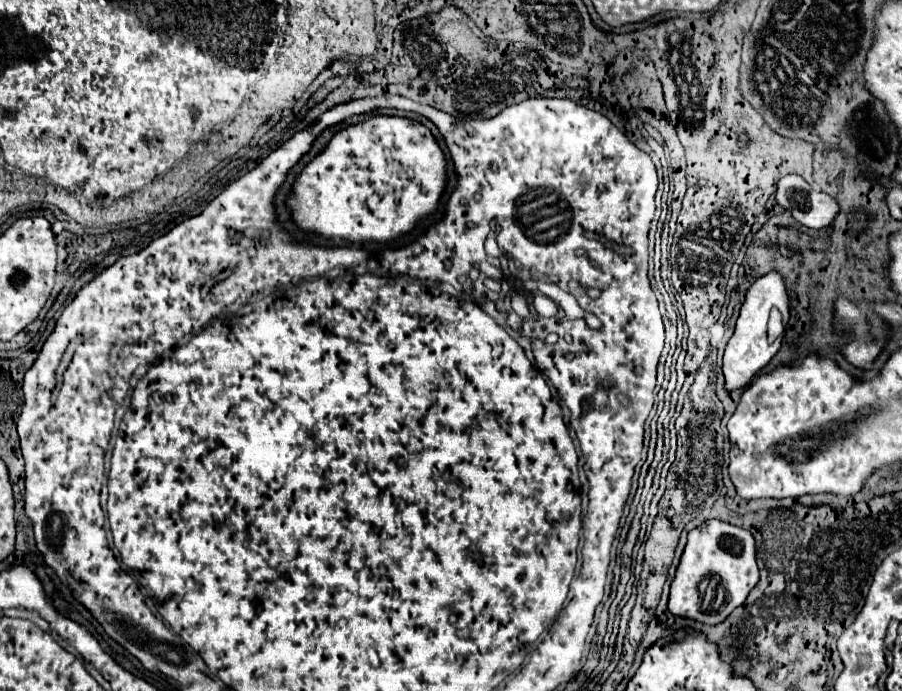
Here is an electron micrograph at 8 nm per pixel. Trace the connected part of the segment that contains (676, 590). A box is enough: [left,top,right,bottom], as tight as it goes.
[668,519,758,625]

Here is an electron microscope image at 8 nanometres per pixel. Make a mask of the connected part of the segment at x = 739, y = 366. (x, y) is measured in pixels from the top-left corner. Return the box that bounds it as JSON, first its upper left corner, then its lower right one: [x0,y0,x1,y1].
[724,271,790,389]

